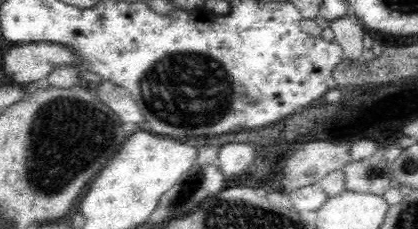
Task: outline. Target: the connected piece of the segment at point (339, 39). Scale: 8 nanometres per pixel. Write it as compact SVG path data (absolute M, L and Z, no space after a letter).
M343 17L331 22L334 40L342 47L345 57L357 61L361 57L364 46L364 29L362 25L353 25L350 18Z

